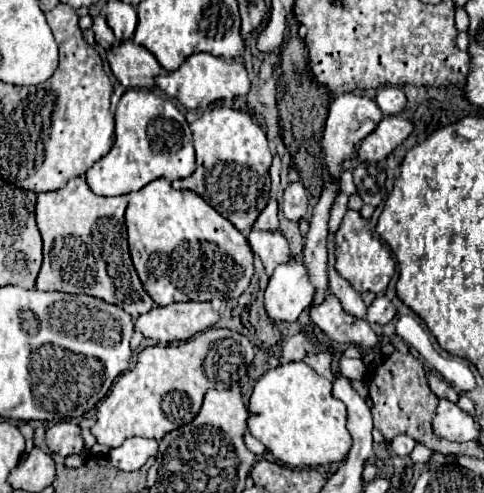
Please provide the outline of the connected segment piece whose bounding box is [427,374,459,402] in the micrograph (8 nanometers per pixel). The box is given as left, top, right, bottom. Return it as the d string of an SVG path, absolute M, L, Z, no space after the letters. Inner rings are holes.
M429 374L429 376L427 376L427 380L429 380L431 390L433 390L439 398L445 398L445 400L449 400L449 402L457 402L459 394L453 390L453 386L451 386L451 384L447 384L445 380L441 380L437 374Z

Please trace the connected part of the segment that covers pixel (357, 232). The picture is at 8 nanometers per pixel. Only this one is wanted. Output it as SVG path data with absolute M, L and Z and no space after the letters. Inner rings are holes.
M347 210L341 226L335 234L335 268L337 272L351 282L351 286L357 292L369 290L369 292L383 292L395 274L395 262L389 254L389 250L381 244L381 240L373 238L369 220L365 220L357 210Z

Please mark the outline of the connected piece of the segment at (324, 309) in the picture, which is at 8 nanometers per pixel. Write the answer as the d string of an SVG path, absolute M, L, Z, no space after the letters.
M327 294L323 304L313 306L309 316L337 344L353 344L357 348L375 348L381 344L381 336L371 330L369 322L347 314L333 294Z

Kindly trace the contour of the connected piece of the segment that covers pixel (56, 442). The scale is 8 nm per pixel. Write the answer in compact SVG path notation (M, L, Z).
M57 422L47 430L47 446L51 452L61 456L79 454L85 446L81 438L81 428L71 422Z

